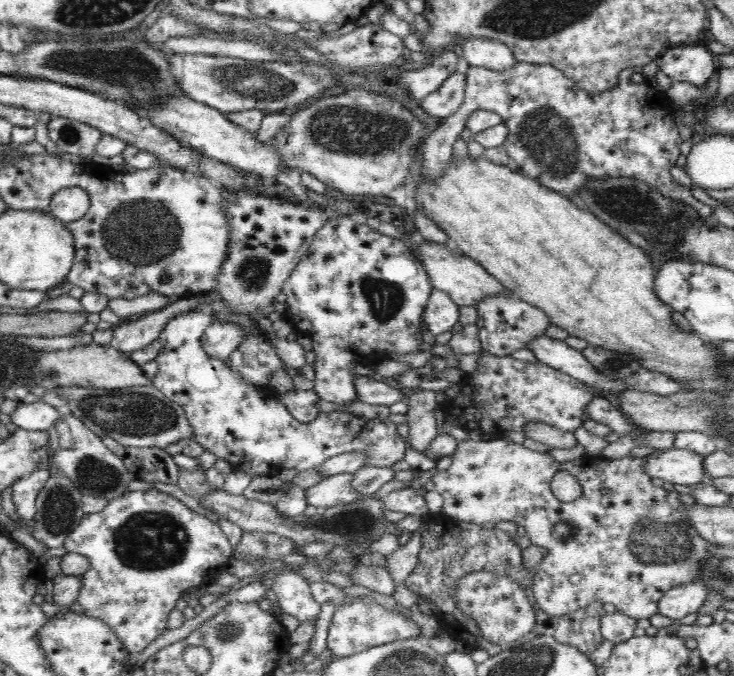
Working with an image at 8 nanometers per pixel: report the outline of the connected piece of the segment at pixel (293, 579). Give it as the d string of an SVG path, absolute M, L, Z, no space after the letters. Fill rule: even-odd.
M290 567L280 570L270 590L279 602L283 613L294 616L294 618L297 618L301 623L312 622L312 620L318 618L320 605L314 600L314 597L312 597L310 585Z

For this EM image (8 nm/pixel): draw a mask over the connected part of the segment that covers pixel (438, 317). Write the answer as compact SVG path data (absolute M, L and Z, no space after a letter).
M433 289L426 303L422 322L435 337L450 331L459 322L459 307L447 292Z

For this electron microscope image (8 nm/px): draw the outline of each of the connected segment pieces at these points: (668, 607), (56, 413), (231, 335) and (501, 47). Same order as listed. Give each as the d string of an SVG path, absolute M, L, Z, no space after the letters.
M698 582L675 586L658 601L659 613L678 622L687 614L697 613L709 592L709 588Z
M43 400L33 403L18 403L15 411L10 414L16 426L24 430L48 431L60 418L62 410Z
M214 321L202 334L200 342L208 356L226 361L233 350L244 340L246 333L238 324Z
M470 38L458 49L470 65L488 70L510 70L517 62L506 43L491 38Z

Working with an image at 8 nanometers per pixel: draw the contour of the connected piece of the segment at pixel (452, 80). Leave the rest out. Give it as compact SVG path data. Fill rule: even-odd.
M463 73L451 74L433 93L427 94L420 106L424 112L442 121L452 116L465 99L466 75Z

